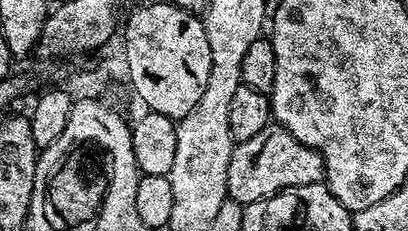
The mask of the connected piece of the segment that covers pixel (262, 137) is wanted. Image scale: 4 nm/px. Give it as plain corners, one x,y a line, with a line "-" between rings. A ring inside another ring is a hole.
275,121
269,122
262,133
250,137
250,141
235,144
230,157
230,169
226,169
228,199
241,205
262,201
279,191
290,191
298,185
315,183
324,183
324,162
320,154
302,145

